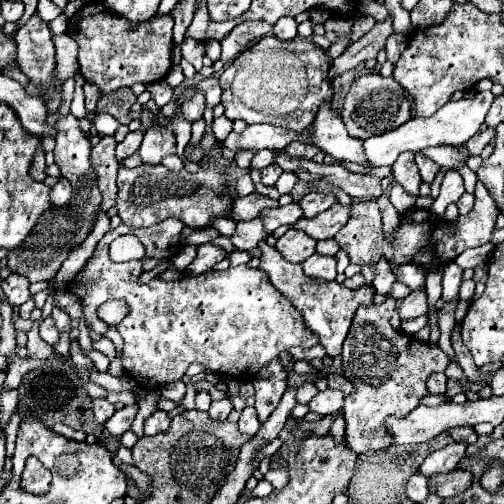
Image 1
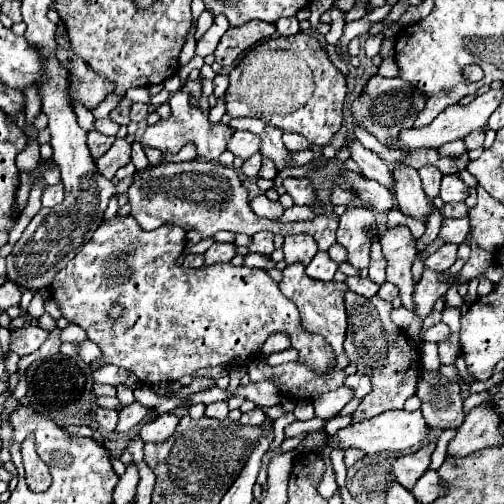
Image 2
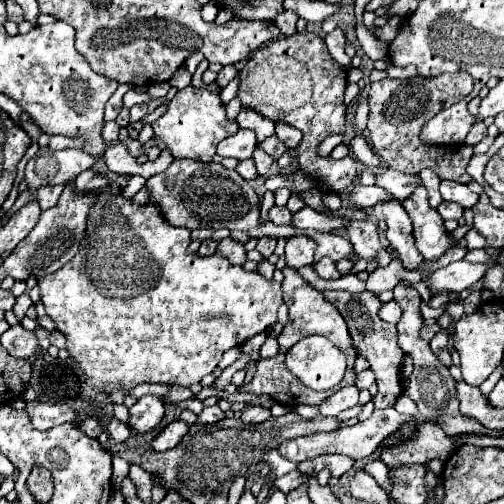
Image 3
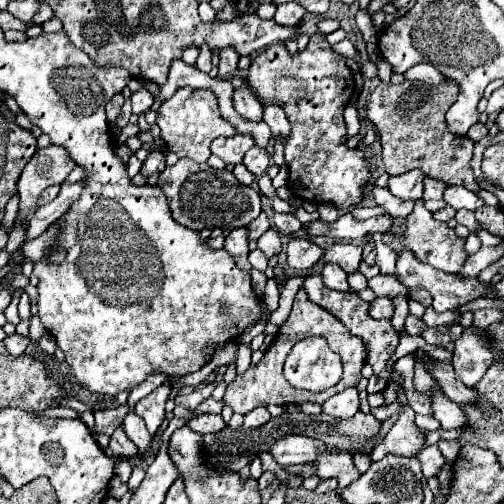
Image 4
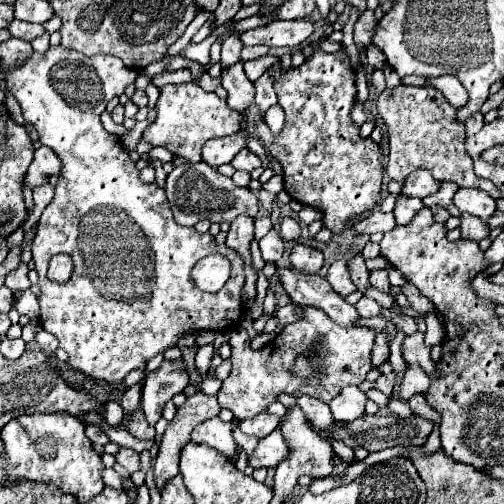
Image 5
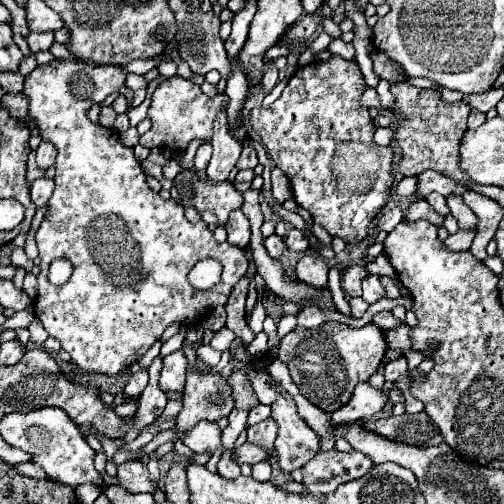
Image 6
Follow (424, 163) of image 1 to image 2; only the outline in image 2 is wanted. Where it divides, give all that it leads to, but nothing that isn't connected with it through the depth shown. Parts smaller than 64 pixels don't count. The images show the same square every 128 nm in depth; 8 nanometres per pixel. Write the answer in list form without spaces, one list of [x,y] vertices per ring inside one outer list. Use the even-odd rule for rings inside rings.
[[[424,166],[418,170],[420,178],[422,178],[422,186],[424,186],[424,192],[426,196],[432,200],[438,196],[440,192],[440,180],[442,180],[442,174],[436,166]]]

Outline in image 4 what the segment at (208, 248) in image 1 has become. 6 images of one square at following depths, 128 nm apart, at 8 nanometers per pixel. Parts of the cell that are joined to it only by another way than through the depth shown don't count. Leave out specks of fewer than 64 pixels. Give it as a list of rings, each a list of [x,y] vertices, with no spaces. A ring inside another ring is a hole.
[[[236,228],[226,236],[224,248],[230,252],[230,256],[234,258],[234,262],[242,268],[242,270],[250,270],[252,266],[248,264],[248,230],[246,228]]]

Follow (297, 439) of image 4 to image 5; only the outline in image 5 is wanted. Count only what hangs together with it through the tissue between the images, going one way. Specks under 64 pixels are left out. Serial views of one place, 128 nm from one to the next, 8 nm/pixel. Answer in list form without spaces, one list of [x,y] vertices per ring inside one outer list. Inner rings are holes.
[[[276,430],[270,436],[262,438],[254,450],[254,456],[250,458],[250,466],[254,468],[276,468],[280,460],[288,458],[288,442],[284,440],[282,432]]]

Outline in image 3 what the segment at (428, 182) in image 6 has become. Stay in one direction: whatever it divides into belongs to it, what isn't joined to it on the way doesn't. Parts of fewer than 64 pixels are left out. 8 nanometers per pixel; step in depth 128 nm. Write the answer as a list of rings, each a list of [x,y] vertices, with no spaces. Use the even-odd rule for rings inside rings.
[[[388,166],[386,168],[378,168],[378,172],[376,172],[376,186],[388,190],[398,200],[408,198],[418,184],[420,184],[420,176],[418,174],[396,172],[396,170],[388,168]]]

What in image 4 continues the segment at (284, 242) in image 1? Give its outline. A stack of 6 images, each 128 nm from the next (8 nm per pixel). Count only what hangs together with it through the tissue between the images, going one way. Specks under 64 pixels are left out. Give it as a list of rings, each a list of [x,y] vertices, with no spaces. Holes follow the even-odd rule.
[[[292,238],[286,246],[286,252],[288,252],[288,266],[294,270],[312,268],[324,254],[324,250],[314,242],[310,242],[308,238]]]

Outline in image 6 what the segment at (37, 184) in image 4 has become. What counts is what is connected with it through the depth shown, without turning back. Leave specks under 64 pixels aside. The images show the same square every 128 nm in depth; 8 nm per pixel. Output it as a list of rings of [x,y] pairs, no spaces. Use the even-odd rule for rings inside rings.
[[[42,142],[36,150],[36,162],[38,162],[38,168],[42,168],[42,170],[48,170],[50,166],[54,166],[56,148],[50,142]]]

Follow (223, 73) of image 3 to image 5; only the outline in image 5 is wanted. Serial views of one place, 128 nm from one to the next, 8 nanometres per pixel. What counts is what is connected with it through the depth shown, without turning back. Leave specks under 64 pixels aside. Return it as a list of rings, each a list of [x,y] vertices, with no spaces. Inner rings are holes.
[[[236,32],[222,42],[222,58],[220,58],[222,68],[230,68],[232,64],[238,64],[240,62],[240,50],[242,50],[242,42],[240,42],[240,36]]]

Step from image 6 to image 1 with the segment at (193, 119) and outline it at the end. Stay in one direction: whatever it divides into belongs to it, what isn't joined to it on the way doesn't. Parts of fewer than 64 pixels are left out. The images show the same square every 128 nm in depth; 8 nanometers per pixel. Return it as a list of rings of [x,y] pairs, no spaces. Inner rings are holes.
[[[148,128],[144,142],[140,146],[140,156],[144,164],[160,164],[164,156],[176,154],[176,140],[168,128]]]

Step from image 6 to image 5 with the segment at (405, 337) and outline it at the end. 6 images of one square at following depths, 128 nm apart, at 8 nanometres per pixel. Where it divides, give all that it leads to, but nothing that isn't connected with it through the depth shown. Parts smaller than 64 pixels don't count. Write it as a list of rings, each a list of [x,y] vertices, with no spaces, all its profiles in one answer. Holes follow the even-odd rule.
[[[420,332],[406,336],[406,340],[402,344],[402,354],[408,364],[418,364],[430,380],[436,380],[436,376],[440,376],[440,370],[438,370],[440,360],[438,362],[432,360],[430,348],[424,344],[424,336]]]

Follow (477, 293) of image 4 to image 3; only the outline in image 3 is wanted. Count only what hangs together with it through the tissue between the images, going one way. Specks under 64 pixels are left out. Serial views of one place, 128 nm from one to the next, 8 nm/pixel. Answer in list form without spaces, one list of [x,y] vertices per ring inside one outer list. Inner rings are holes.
[[[396,198],[378,202],[374,206],[374,214],[378,220],[384,220],[388,224],[386,238],[398,250],[404,268],[406,270],[416,268],[424,258],[420,256],[420,252],[416,252],[416,244],[414,244],[414,236],[412,236],[412,222],[410,222],[406,210],[402,208],[402,202]]]

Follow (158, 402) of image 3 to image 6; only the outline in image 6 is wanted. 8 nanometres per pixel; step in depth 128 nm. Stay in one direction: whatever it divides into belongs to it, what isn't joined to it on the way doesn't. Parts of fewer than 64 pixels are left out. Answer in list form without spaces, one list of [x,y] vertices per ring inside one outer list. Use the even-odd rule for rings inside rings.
[[[182,350],[164,356],[164,368],[160,372],[160,390],[162,392],[182,392],[184,390],[184,380],[186,380],[186,356]]]

